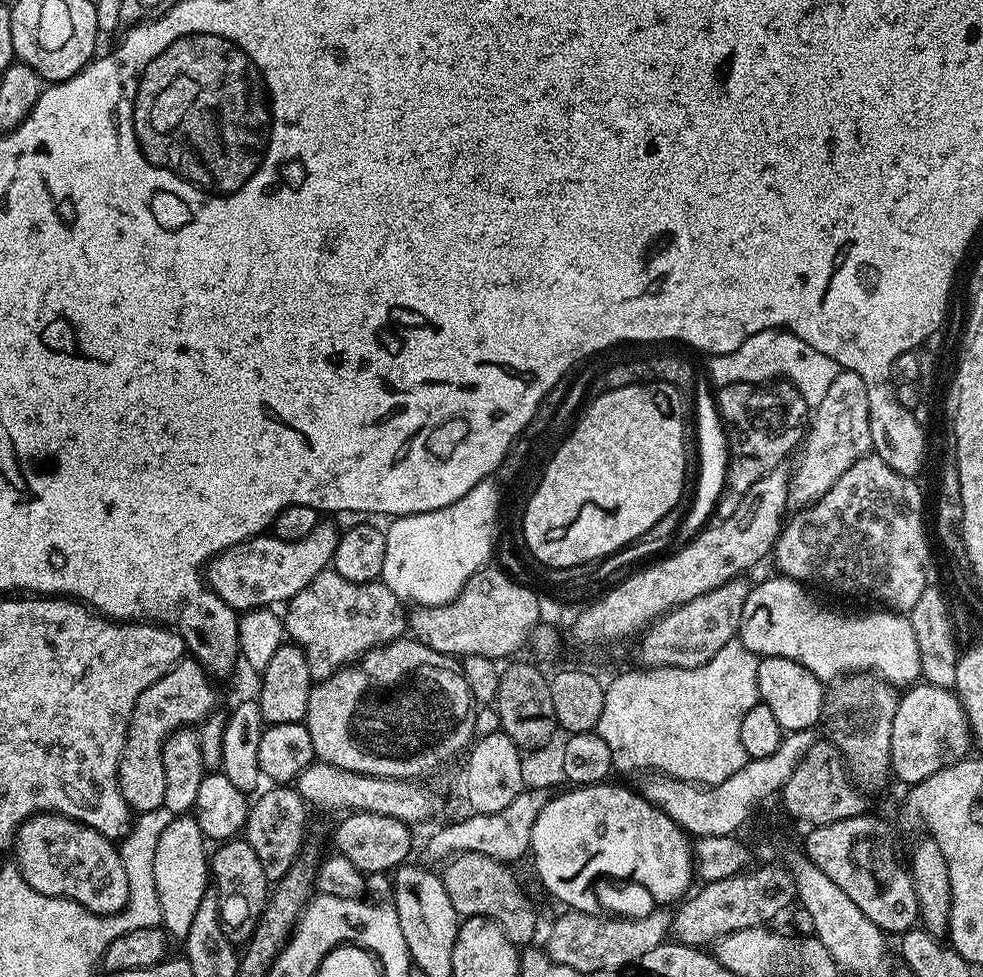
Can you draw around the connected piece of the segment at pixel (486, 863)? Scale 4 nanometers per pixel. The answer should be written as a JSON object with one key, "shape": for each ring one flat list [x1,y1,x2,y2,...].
{"shape":[[473,852,459,853,443,865,442,879,446,894,450,894,450,903,461,918,484,916,493,920,517,946,528,946,536,936,536,908,520,893,518,885,508,873,507,863,490,858,486,854]]}

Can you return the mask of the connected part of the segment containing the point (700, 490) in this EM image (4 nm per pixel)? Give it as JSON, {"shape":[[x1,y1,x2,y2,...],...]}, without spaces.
{"shape":[[697,377,694,385,694,397,696,400,692,402,693,407,696,409,696,419,694,421,694,427,696,427,696,436,694,436,694,442,699,446,699,484,695,491,695,500,692,503,692,507,689,508,687,514,683,518,682,525,676,532,674,542,677,547,683,547,689,541,693,539,700,532,700,530,707,525,707,522,711,519,713,512,715,511,716,503,724,488,726,480,726,472,728,470,728,440,727,432,724,430,724,425,720,420,719,407,711,386,707,377]]}

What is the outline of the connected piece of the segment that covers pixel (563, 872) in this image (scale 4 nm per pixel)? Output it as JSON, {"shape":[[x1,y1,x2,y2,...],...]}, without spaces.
{"shape":[[612,783,572,786,567,789,569,792,553,795,542,806,534,822,530,849,537,878,554,899,561,900,563,907,573,912,596,908,596,900,588,892,588,880,596,872,644,880,660,896,660,906,670,905,671,900,679,901,694,881,693,841,639,791,631,792]]}

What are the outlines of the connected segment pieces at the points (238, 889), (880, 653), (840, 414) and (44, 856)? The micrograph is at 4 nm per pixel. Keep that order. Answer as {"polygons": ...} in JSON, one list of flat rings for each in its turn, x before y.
{"polygons":[[[242,838,225,841,219,845,210,858,210,876,221,896,220,920,223,922,224,933,235,944,245,943,251,939,252,932,264,912,270,895,270,881,263,873,258,854,254,853,248,842]],[[775,575,748,591,738,639,756,655,792,659,804,666,823,682,832,682,845,675,872,672,896,688,904,688,921,677,918,642,915,641,911,619,891,610,876,610,860,616,830,610,816,600,801,581]],[[841,370,826,390,826,398,815,405,810,423,802,441,802,447,795,457,796,469,790,472,790,500,796,506,811,506,817,498,826,494,850,466,872,452,870,438,870,402,866,382,853,372]],[[39,812,20,825,15,848,14,863,38,894,73,900,99,916,112,916,126,906,126,866,122,866,119,847,98,830,56,812]]]}

